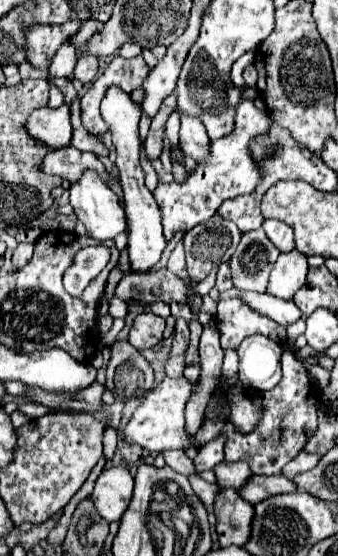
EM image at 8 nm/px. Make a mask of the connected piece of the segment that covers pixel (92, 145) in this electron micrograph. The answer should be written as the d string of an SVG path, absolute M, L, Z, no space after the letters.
M79 97L71 103L70 113L73 128L71 145L82 151L92 152L98 157L108 156L109 150L105 145L96 136L90 134L84 126L82 126L82 122L80 120L81 109Z

